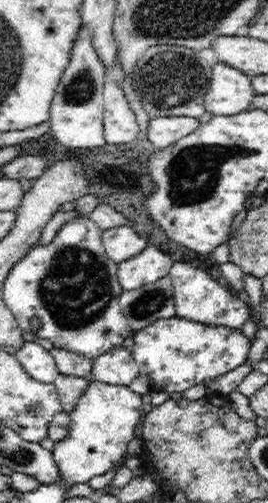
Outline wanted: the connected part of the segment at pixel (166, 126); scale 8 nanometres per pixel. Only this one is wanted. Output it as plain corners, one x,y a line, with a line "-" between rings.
153,117
150,119
150,126
147,139
152,142
156,149
170,147
180,139
191,135
201,127
201,122
195,117

